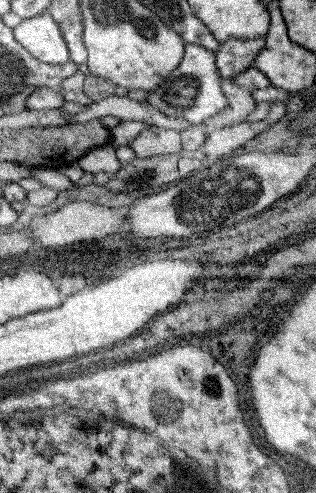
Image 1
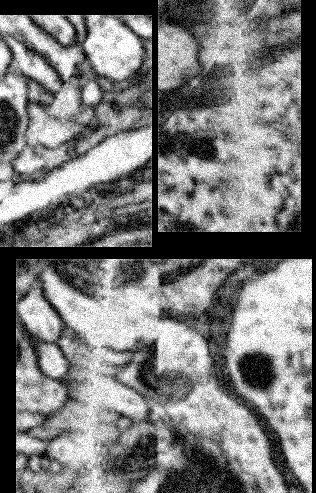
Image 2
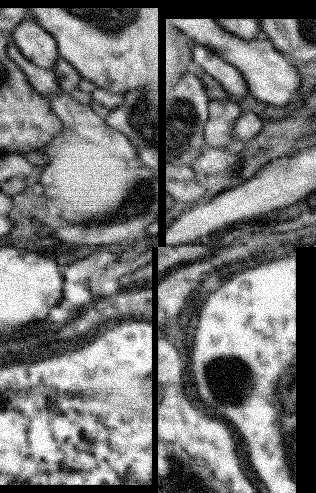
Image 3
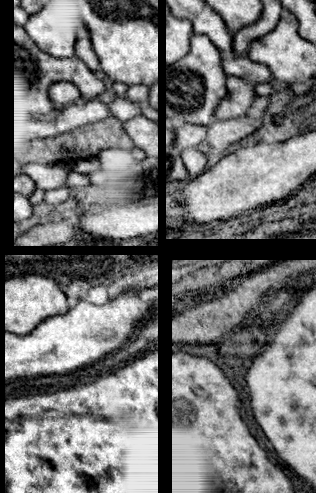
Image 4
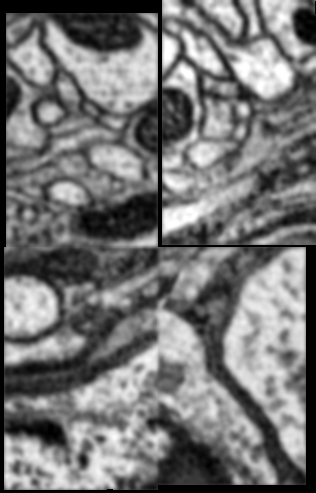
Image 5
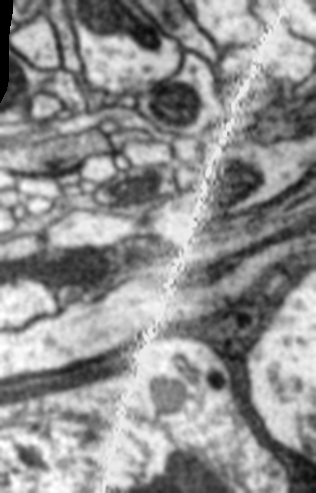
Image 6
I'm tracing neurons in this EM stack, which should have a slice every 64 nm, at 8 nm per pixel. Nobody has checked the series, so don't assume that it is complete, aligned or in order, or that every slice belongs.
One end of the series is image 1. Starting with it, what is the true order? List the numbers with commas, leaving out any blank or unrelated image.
1, 6, 4, 5, 2, 3

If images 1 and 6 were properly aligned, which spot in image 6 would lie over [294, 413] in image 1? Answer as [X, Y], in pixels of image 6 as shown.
[297, 405]

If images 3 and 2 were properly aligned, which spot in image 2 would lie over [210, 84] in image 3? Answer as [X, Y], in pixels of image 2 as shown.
[29, 86]

